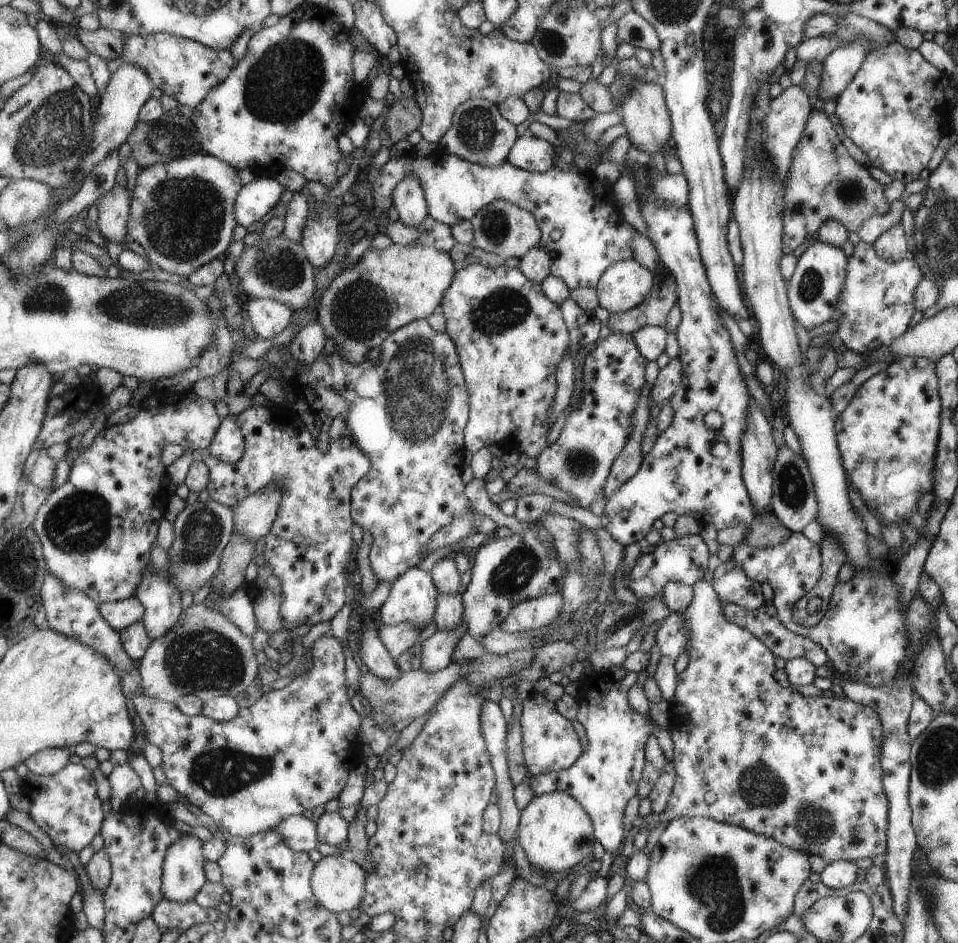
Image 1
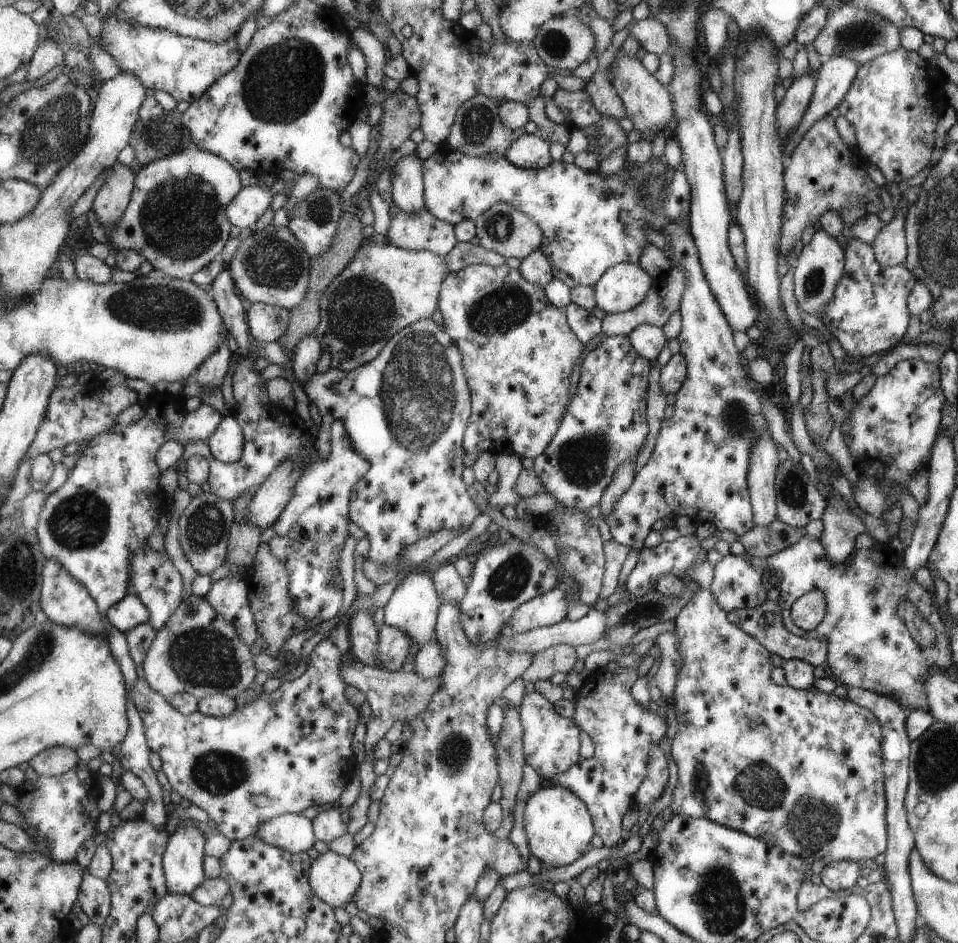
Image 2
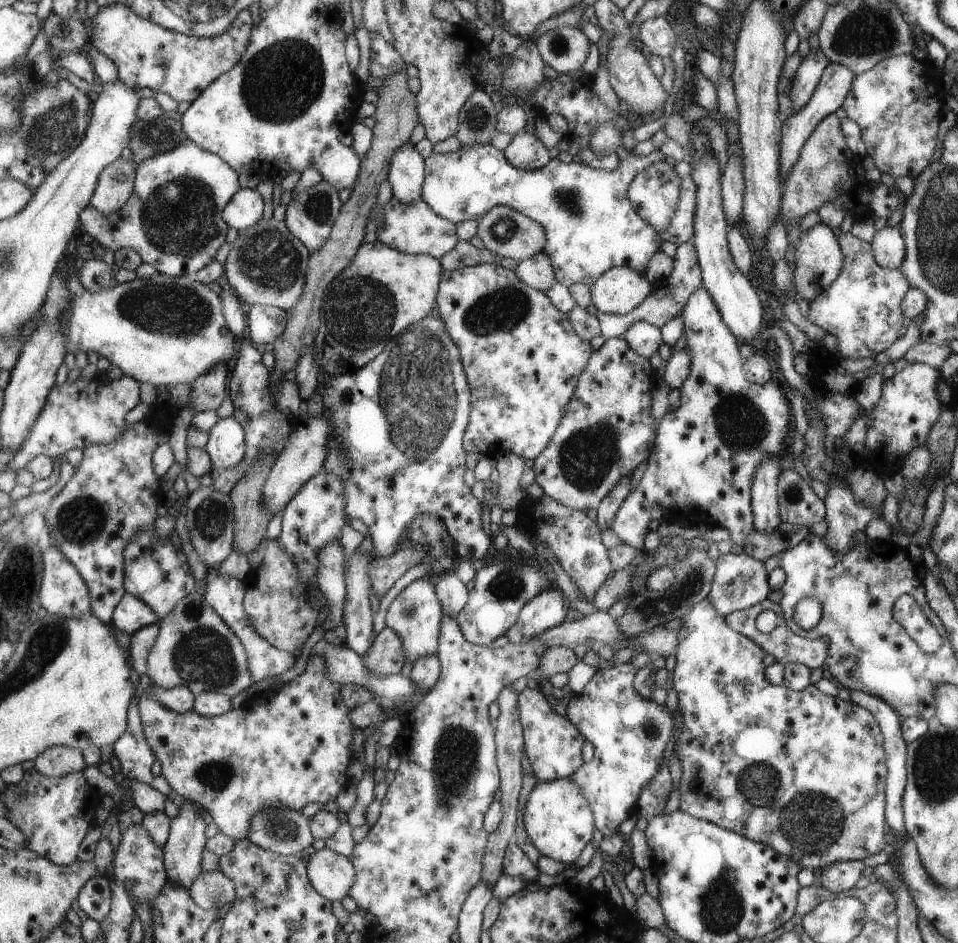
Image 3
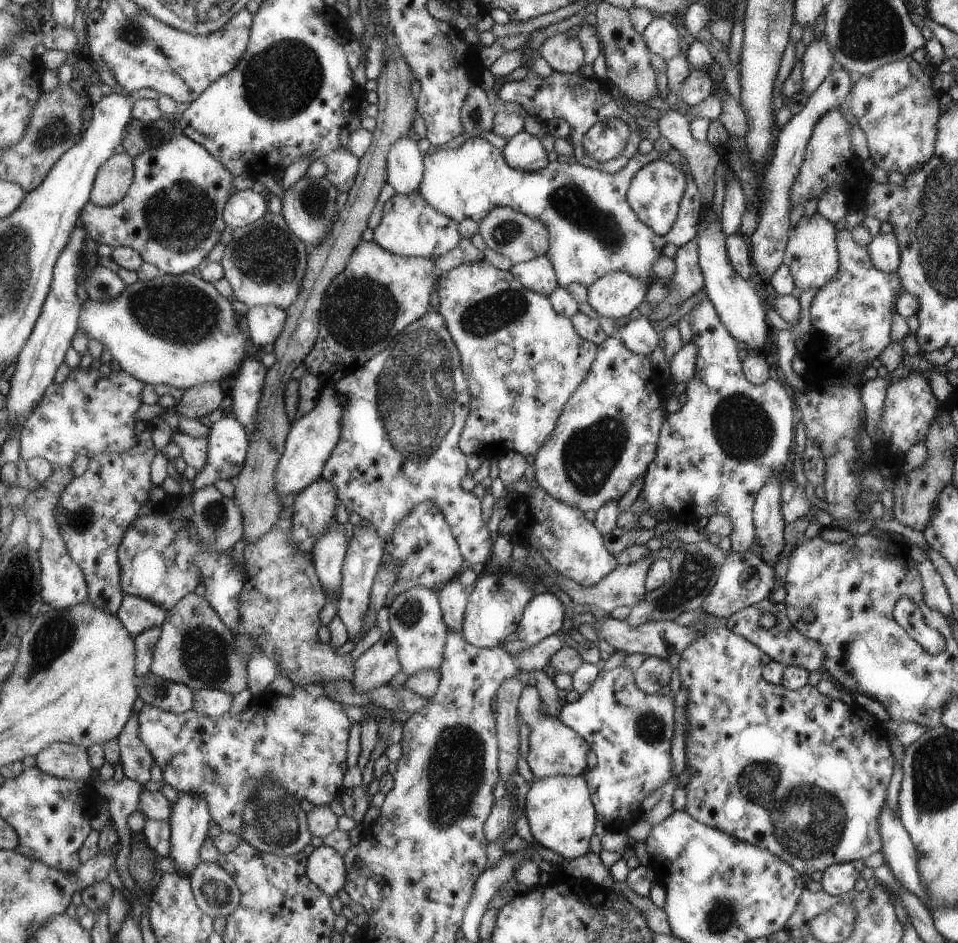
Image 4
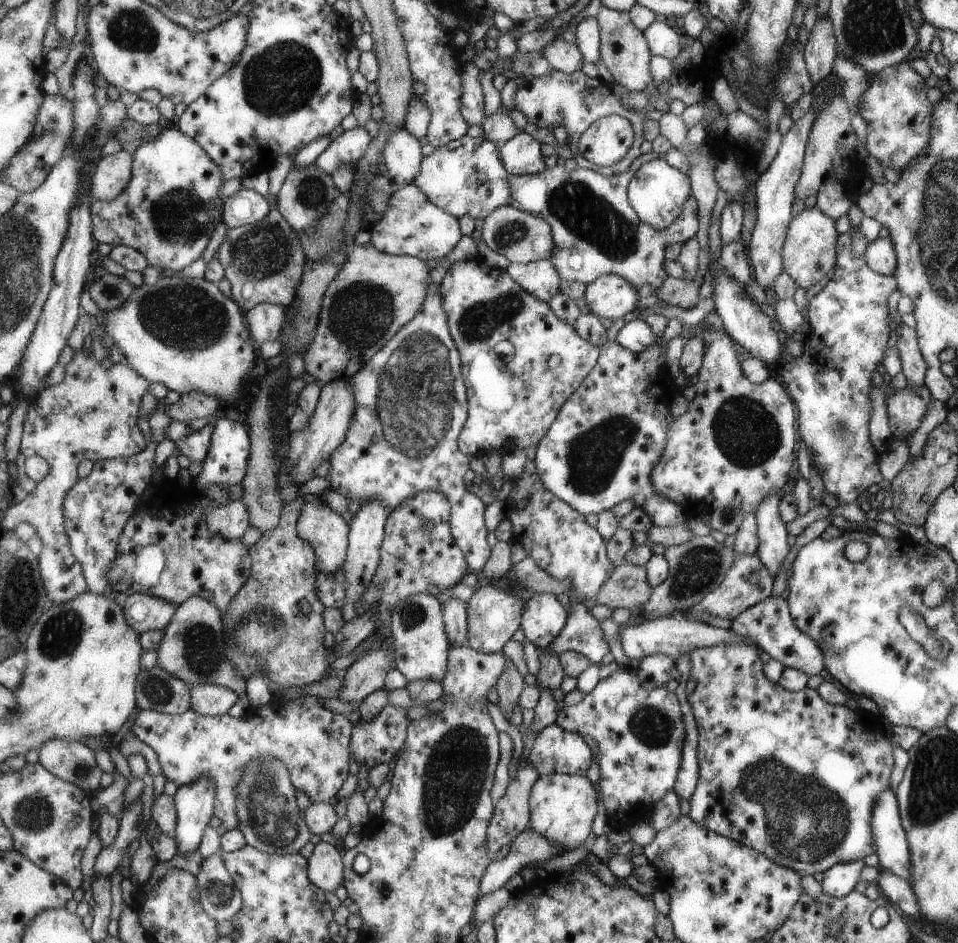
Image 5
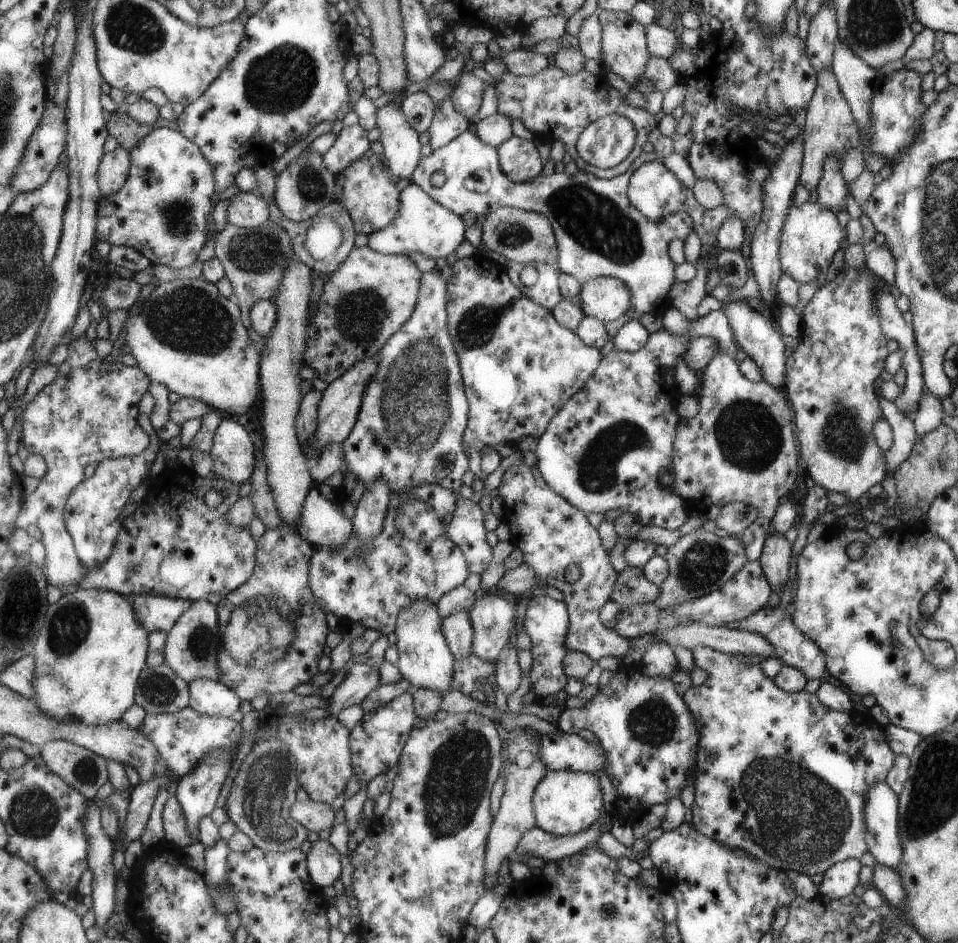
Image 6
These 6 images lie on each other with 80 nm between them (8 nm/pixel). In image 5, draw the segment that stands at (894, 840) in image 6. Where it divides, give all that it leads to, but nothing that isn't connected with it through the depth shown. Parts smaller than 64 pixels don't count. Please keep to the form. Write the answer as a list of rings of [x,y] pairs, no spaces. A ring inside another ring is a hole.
[[[889,787],[878,794],[870,814],[870,825],[878,867],[909,882],[908,842],[900,825],[896,796]]]

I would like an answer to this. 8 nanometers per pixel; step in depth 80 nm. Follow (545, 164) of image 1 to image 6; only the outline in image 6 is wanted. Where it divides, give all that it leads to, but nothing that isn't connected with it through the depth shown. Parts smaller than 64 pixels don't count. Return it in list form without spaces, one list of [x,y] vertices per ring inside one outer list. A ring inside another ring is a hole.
[[[511,136],[498,144],[496,150],[502,173],[511,182],[528,181],[541,173],[544,163],[541,162],[533,142]]]

